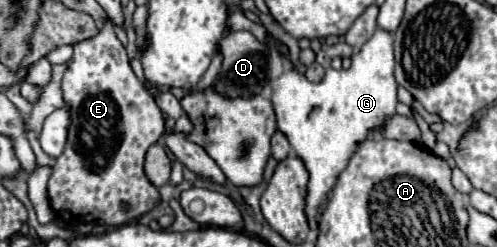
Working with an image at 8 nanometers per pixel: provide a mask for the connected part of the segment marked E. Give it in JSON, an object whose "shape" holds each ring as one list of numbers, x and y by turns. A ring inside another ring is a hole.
{"shape":[[109,20,95,38,79,42,73,48,75,54,65,70,61,84,65,104,71,106,71,126,67,146,57,158,53,174,49,178,51,208,61,220,69,222,69,226,103,220,107,226,113,228,135,222,139,216,151,212,159,202,159,190,147,180,143,172,143,162,149,146,163,136,163,114,155,98,133,74,125,46,117,40]]}

